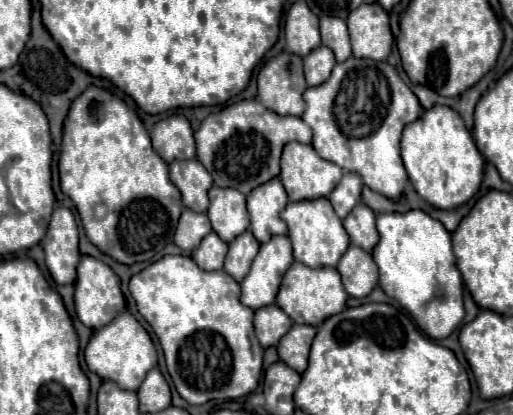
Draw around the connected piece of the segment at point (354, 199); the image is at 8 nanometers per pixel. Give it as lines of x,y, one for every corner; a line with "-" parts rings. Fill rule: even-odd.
346,172
344,178
340,180
340,184
332,190
332,194
328,196
328,200
334,206
334,212
344,220
344,216
348,216
348,212
360,202
362,198
362,180
358,174
354,172

